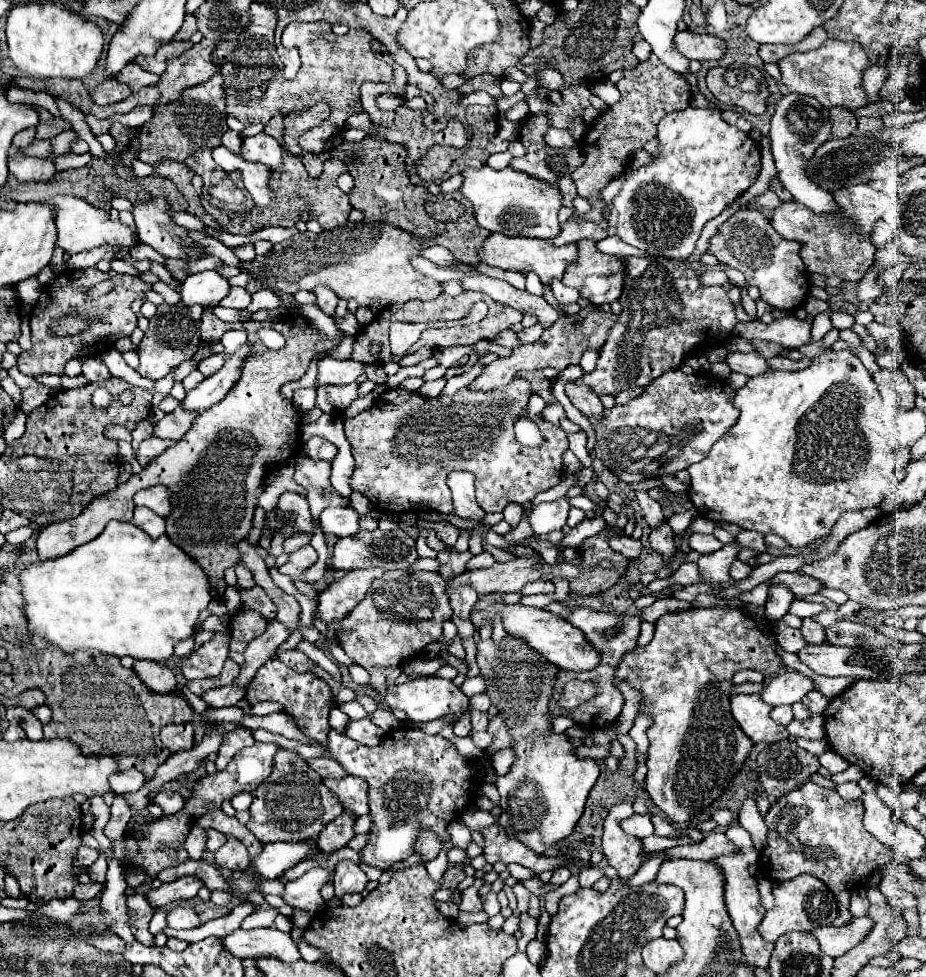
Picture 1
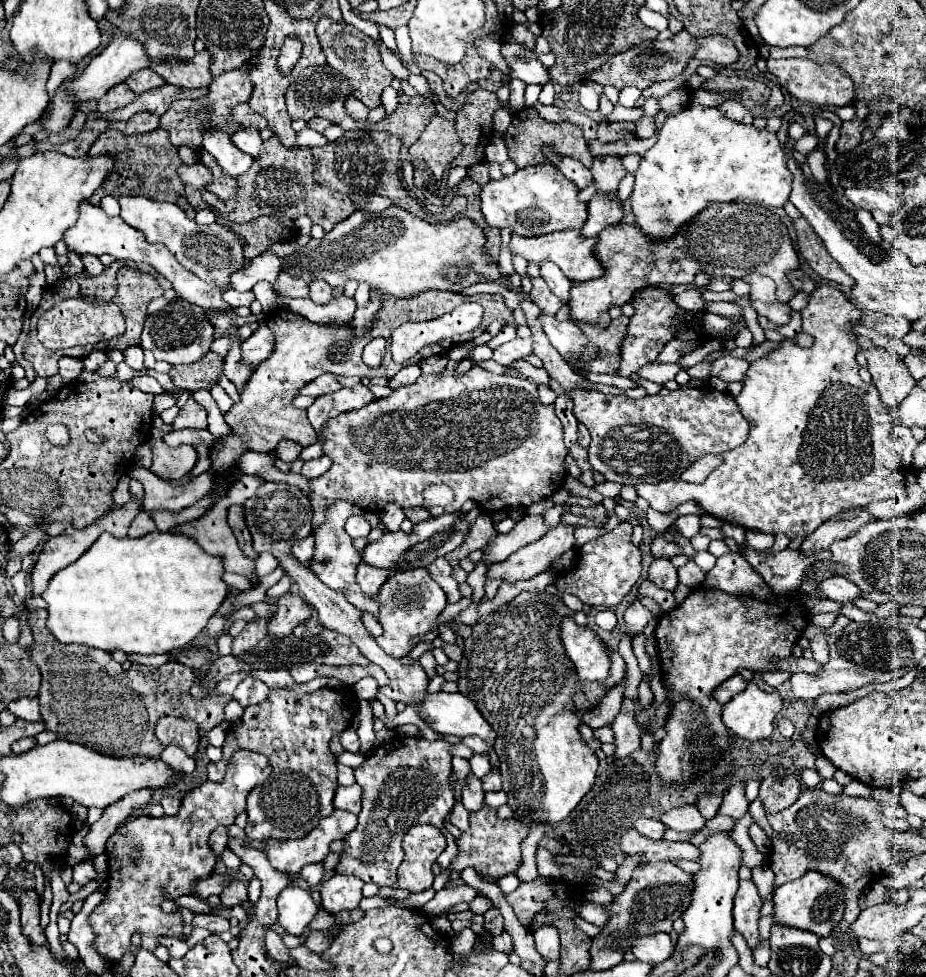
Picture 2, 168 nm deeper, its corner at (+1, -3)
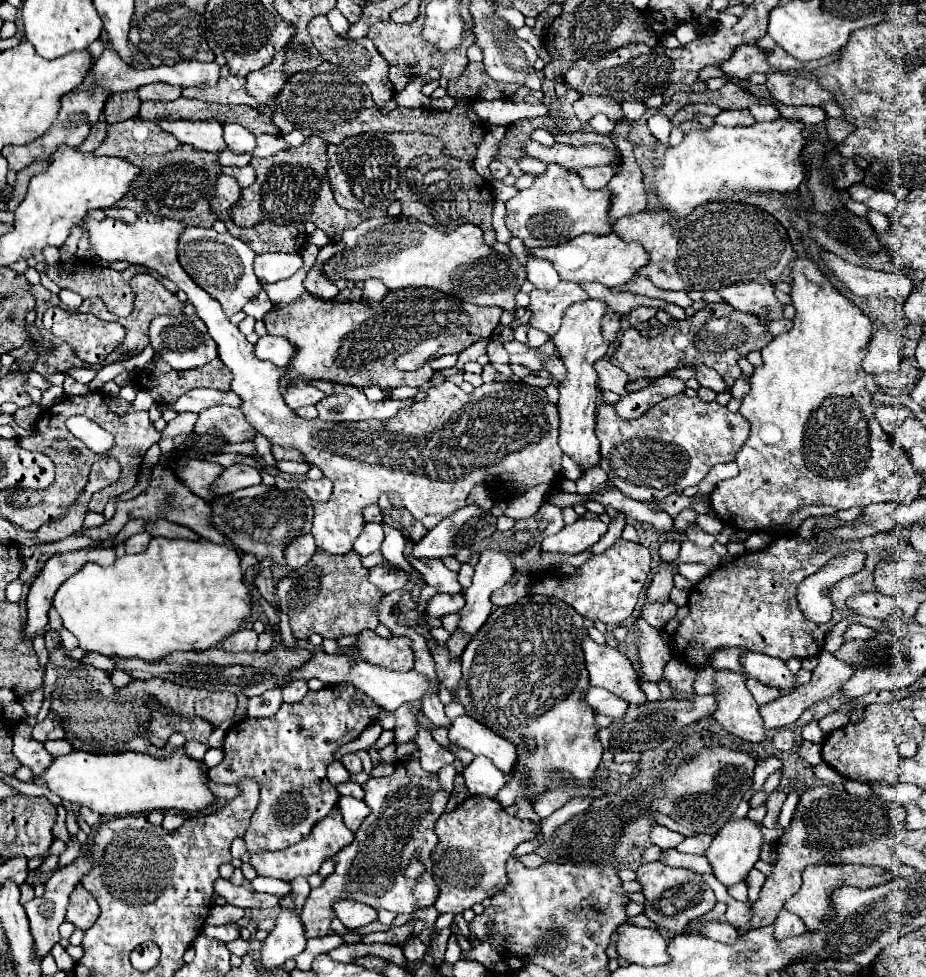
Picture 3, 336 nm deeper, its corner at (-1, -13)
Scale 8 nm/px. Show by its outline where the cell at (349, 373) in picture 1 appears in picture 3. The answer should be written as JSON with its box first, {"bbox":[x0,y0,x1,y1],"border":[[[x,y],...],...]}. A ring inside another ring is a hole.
{"bbox":[282,384,326,410],"border":[[[298,384],[298,386],[286,386],[282,388],[282,396],[284,402],[296,410],[300,406],[310,406],[310,404],[318,404],[322,398],[326,398],[326,394],[310,384]]]}

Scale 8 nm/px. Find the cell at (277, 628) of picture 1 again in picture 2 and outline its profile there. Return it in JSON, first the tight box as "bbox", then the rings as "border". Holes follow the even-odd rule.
{"bbox":[268,592,312,638],"border":[[[286,592],[284,596],[280,596],[276,606],[278,606],[278,610],[268,624],[268,632],[278,638],[292,634],[292,630],[298,624],[302,624],[306,618],[312,616],[310,604],[304,602],[304,598],[296,592]]]}

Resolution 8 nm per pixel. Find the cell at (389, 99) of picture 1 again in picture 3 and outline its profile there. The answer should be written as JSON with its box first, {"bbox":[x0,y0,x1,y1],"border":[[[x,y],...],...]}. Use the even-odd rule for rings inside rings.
{"bbox":[394,78,430,108],"border":[[[412,78],[410,84],[402,92],[398,92],[394,96],[396,104],[402,106],[402,108],[422,108],[422,106],[426,108],[426,106],[430,106],[430,98],[426,98],[420,92],[422,86],[424,86],[424,80],[422,78]]]}

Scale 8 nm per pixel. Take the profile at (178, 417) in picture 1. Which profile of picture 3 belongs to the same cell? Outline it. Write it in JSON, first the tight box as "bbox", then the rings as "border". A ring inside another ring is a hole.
{"bbox":[194,406,254,442],"border":[[[214,406],[200,412],[194,432],[198,436],[220,436],[226,442],[254,440],[254,428],[246,422],[242,410],[232,406]]]}

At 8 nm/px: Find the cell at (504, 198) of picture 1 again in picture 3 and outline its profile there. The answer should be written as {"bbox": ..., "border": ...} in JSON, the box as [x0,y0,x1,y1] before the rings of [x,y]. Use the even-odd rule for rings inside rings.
{"bbox":[506,164,612,248],"border":[[[550,164],[544,174],[534,178],[528,190],[520,190],[506,202],[506,228],[528,248],[556,246],[586,232],[608,234],[612,226],[606,228],[606,204],[610,204],[606,188],[588,190],[576,172],[566,172],[558,164]]]}

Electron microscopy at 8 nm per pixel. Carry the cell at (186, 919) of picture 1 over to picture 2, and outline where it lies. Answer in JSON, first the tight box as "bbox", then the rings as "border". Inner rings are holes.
{"bbox":[194,914,230,932],"border":[[[202,914],[202,916],[194,916],[194,926],[200,926],[200,928],[206,928],[210,932],[226,932],[230,930],[230,922],[222,916],[216,916],[216,914]]]}

